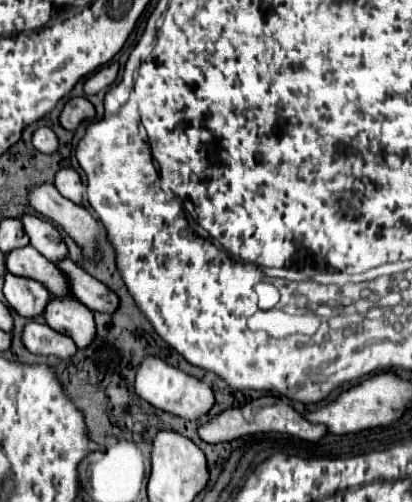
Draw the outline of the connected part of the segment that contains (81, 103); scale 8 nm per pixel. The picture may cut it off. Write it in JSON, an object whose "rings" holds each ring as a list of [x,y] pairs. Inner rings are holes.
{"rings":[[[72,98],[64,104],[60,112],[60,126],[74,132],[82,120],[92,116],[94,116],[94,106],[86,98]]]}

